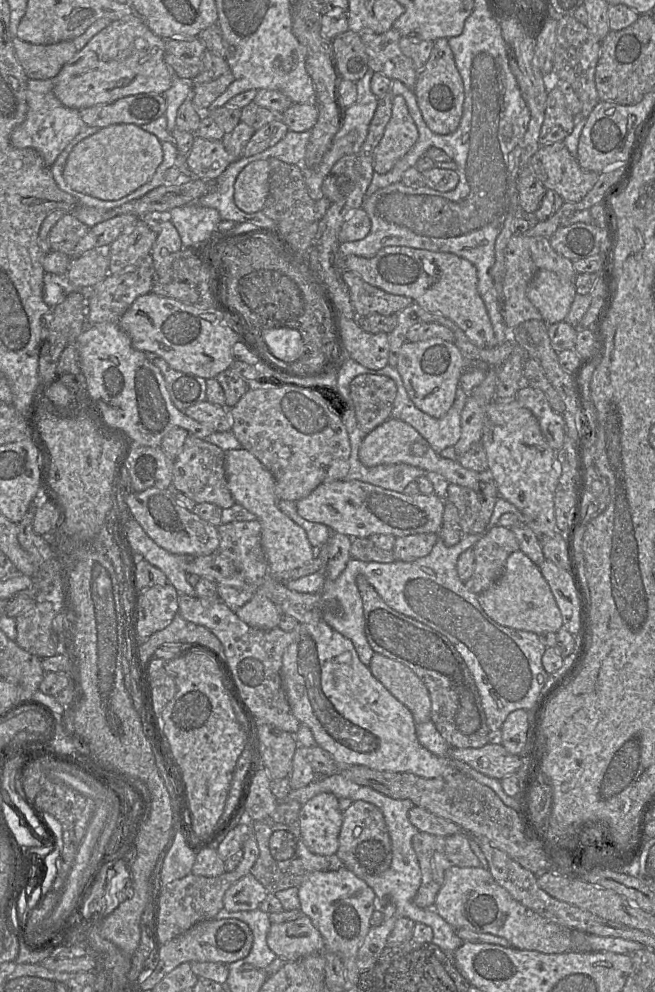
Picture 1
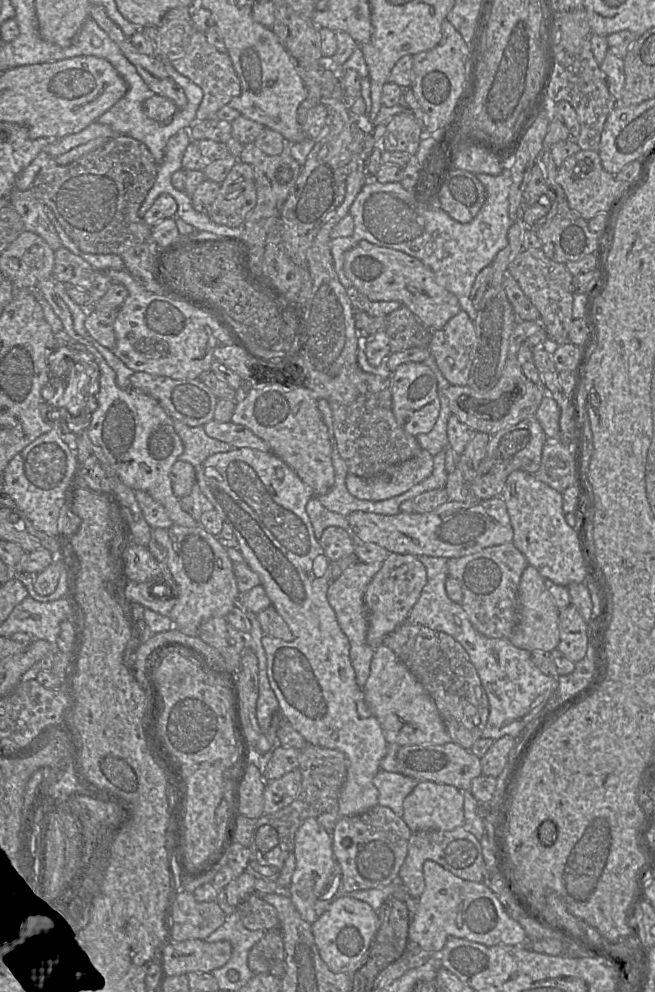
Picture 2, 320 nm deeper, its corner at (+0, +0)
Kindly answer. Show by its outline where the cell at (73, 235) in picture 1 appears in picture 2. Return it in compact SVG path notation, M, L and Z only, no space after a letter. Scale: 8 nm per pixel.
M64 246L55 251L55 265L52 272L55 281L70 283L89 292L93 285L95 271L87 261Z

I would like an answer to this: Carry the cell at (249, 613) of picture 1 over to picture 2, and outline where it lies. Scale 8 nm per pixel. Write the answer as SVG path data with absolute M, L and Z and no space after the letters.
M237 448L211 455L196 467L196 483L223 522L232 528L238 541L239 552L251 570L260 577L271 606L284 619L293 634L291 642L267 635L262 638L267 655L270 686L278 699L284 720L308 743L337 749L345 754L347 775L339 795L338 815L353 816L369 810L378 804L379 792L373 779L380 770L387 741L376 716L365 700L363 687L356 682L355 670L349 657L349 641L327 600L332 561L316 540L306 513L308 501L315 496L313 490L274 453L251 448Z

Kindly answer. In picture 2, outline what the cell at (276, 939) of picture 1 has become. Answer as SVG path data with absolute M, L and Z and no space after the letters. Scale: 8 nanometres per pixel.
M307 818L296 832L294 842L296 868L288 888L288 894L301 917L311 925L319 917L315 912L314 904L325 888L336 865L332 833L323 828L316 818Z

